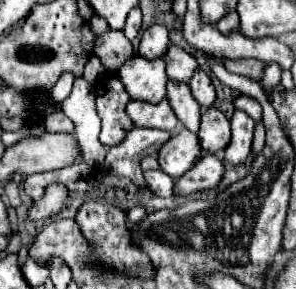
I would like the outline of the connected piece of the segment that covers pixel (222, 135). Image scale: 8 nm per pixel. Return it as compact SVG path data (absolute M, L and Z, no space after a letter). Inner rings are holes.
M209 107L201 115L201 129L199 129L199 145L203 153L221 155L229 143L229 135L231 131L227 117L219 109Z

